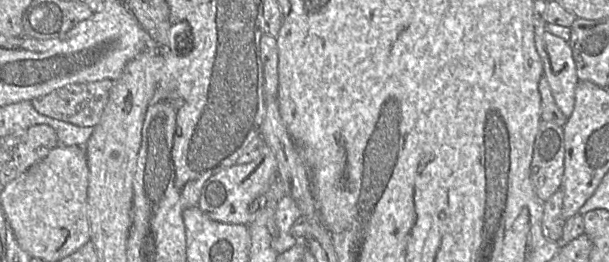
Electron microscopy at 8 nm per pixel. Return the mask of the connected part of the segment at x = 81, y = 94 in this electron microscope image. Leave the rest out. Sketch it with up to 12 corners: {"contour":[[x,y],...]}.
{"contour":[[113,81],[73,83],[31,100],[42,115],[99,122]]}

